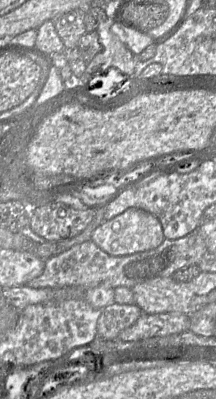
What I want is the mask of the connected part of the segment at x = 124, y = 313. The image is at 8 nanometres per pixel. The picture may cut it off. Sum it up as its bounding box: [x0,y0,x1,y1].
[97,302,142,339]

